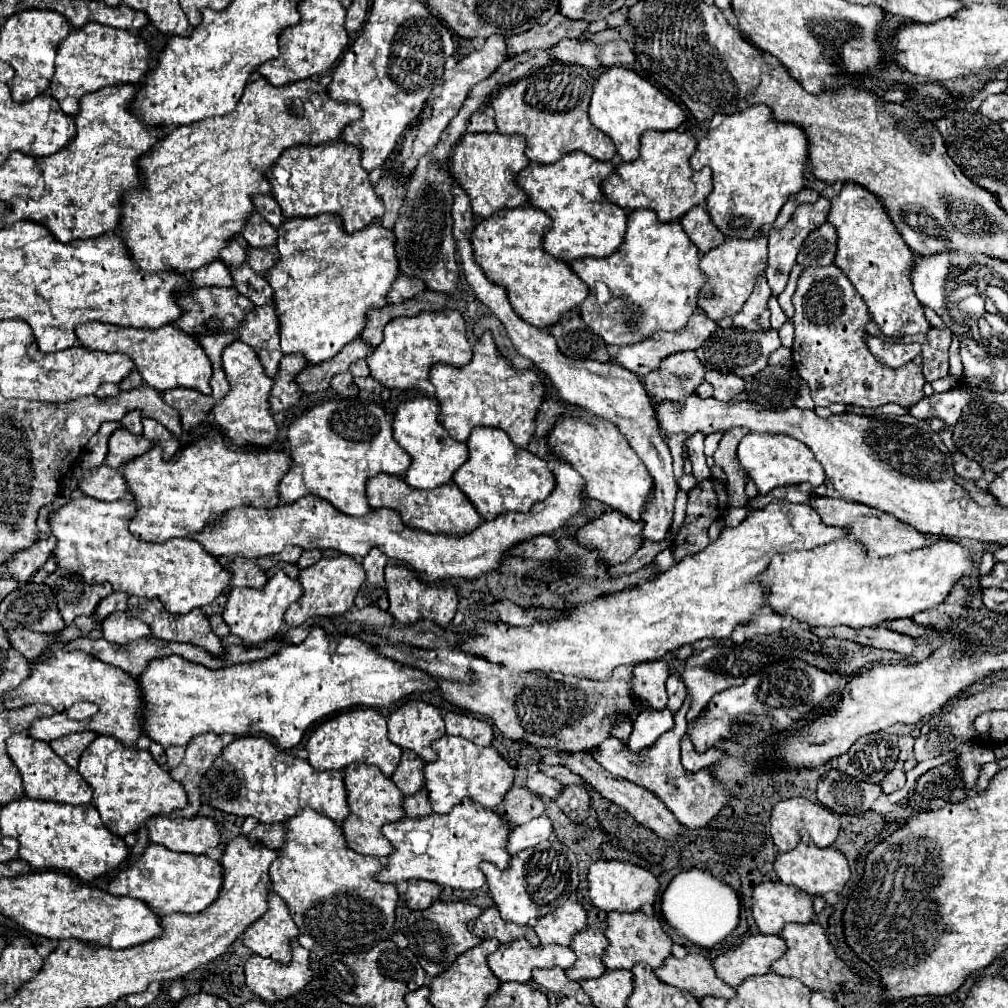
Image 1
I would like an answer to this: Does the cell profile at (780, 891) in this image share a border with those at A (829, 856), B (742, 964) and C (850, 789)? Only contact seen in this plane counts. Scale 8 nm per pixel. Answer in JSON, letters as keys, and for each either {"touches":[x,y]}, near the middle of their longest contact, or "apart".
{"A":{"touches":[795,887]},"B":{"touches":[769,934]},"C":"apart"}

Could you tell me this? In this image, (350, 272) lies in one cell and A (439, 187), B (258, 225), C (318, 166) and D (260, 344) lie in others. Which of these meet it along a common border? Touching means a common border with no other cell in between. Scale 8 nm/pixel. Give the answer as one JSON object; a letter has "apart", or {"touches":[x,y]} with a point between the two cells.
{"A":{"touches":[396,251]},"B":{"touches":[277,238]},"C":{"touches":[338,216]},"D":{"touches":[279,329]}}

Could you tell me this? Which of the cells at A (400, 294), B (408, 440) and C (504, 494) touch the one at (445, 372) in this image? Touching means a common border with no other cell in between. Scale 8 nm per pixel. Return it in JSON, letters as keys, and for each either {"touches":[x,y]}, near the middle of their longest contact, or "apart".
{"A":"apart","B":{"touches":[443,423]},"C":{"touches":[499,429]}}

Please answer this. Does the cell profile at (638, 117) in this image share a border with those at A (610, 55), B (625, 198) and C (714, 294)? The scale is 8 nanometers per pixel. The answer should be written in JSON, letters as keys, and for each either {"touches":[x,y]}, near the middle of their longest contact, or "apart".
{"A":{"touches":[619,65]},"B":{"touches":[640,140]},"C":"apart"}

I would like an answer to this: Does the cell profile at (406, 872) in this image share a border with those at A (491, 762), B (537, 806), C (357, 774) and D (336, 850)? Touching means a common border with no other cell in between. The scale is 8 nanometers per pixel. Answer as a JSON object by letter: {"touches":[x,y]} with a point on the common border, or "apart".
{"A":{"touches":[461,800]},"B":{"touches":[504,816]},"C":{"touches":[387,838]},"D":{"touches":[379,872]}}

